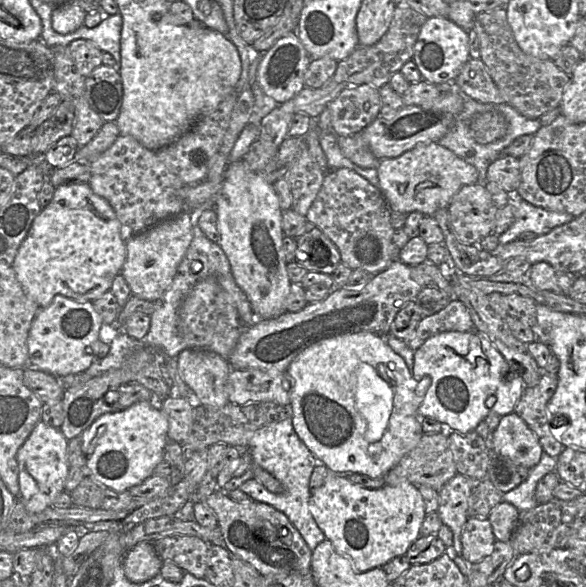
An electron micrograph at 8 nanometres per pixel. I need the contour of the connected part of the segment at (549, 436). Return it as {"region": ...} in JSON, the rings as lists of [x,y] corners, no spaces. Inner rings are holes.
{"region":[[[543,373],[538,384],[523,391],[514,413],[519,415],[536,434],[543,452],[557,458],[565,448],[552,432],[547,404],[555,393],[558,377],[555,374]]]}

